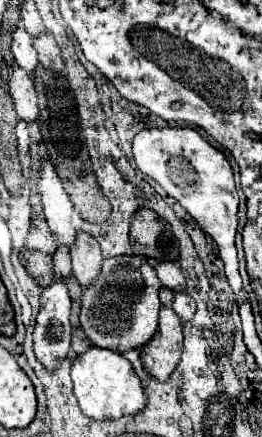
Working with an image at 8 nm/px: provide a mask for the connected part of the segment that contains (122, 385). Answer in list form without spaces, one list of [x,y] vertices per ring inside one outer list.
[[[92,346],[88,352],[74,358],[70,376],[74,382],[74,394],[78,398],[78,404],[88,418],[116,420],[128,414],[142,412],[148,404],[142,382],[136,376],[132,364],[118,352]]]

